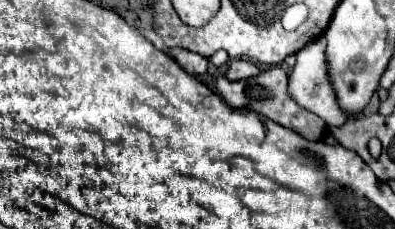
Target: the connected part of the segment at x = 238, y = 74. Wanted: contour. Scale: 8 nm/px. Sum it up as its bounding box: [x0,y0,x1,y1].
[225,59,261,81]

